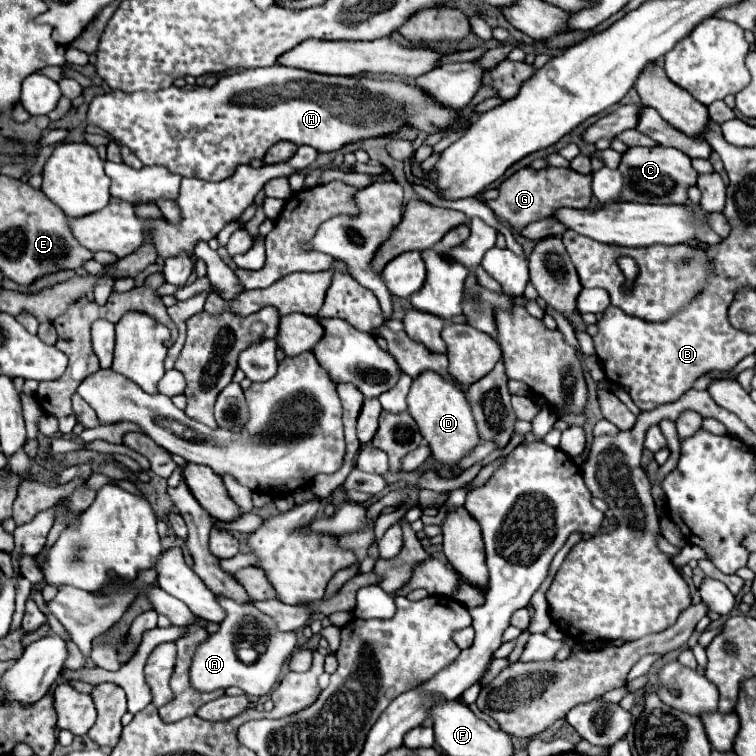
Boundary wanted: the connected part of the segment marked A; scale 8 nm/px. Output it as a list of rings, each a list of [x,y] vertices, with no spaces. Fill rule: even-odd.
[[[216,596],[216,598],[218,604],[224,608],[226,618],[220,622],[218,632],[210,634],[194,650],[190,672],[188,672],[192,688],[196,688],[198,692],[212,692],[218,688],[238,686],[248,696],[266,696],[278,682],[284,662],[292,656],[296,648],[296,634],[276,632],[276,622],[270,616],[262,614],[252,600],[248,600],[248,604],[236,604],[236,600],[228,600],[224,596]],[[240,642],[252,642],[252,646],[260,652],[254,664],[244,664],[236,656],[236,648]]]

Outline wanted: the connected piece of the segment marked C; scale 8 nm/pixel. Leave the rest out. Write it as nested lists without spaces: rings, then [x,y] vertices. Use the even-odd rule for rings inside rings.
[[[666,146],[628,148],[622,154],[618,170],[624,176],[620,200],[644,204],[684,204],[688,200],[688,188],[696,184],[698,176],[690,166],[690,158],[684,152]]]

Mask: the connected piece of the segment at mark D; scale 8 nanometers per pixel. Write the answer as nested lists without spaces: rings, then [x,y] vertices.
[[[422,372],[410,388],[408,394],[408,412],[416,420],[424,440],[428,442],[432,456],[436,462],[452,470],[454,474],[460,472],[460,462],[480,446],[480,434],[476,432],[476,422],[472,416],[472,408],[460,388],[452,382],[446,382],[436,372]]]

